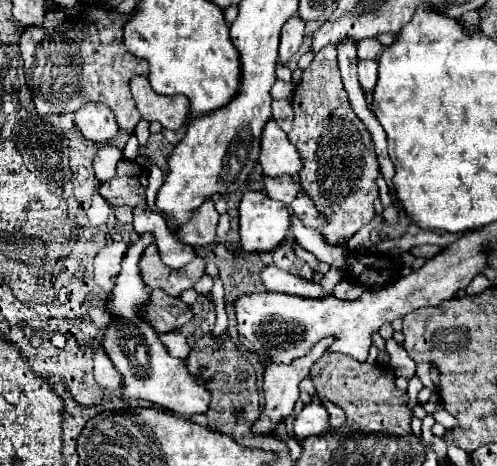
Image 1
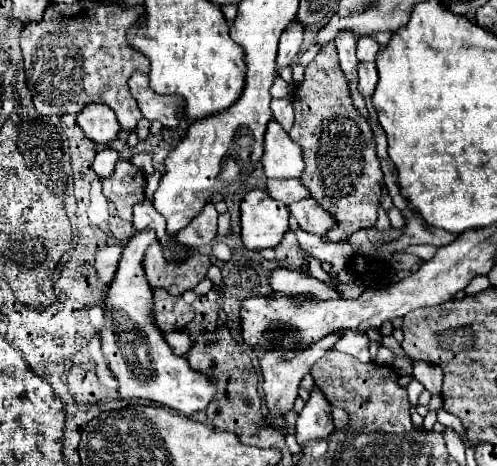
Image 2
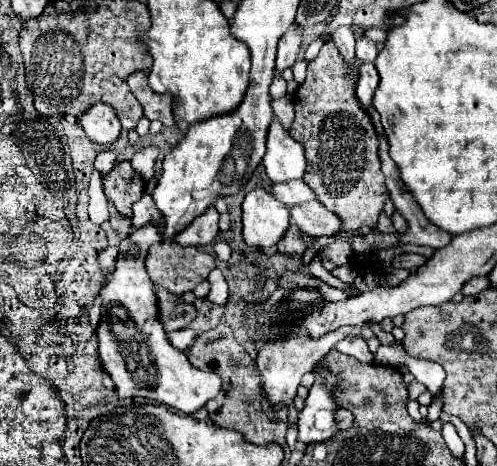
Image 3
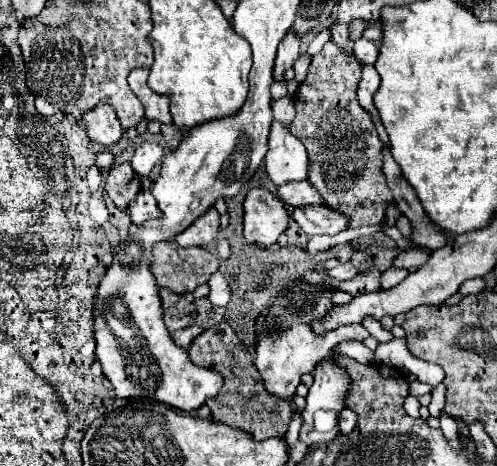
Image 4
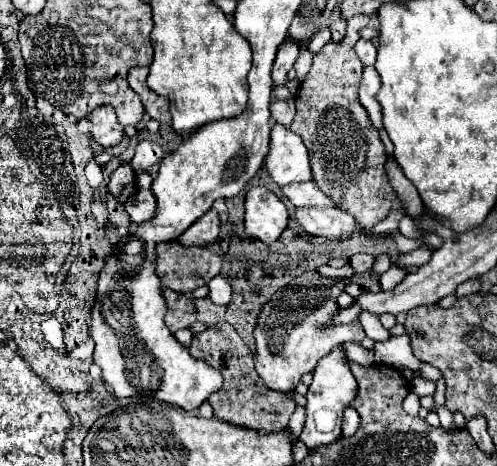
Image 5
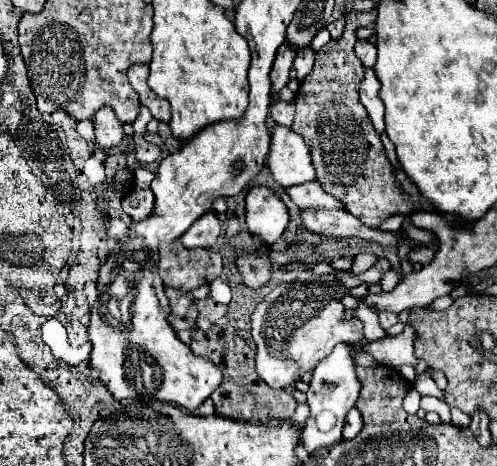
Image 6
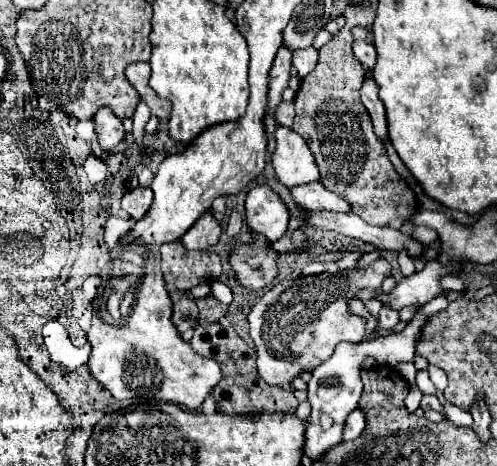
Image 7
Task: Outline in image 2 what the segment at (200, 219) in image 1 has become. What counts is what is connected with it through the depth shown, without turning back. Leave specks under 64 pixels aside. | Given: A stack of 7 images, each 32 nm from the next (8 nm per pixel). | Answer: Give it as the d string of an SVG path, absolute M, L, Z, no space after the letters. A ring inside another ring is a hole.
M208 202L202 208L202 212L196 218L192 218L192 222L176 234L176 240L188 248L208 246L216 238L216 228L218 228L216 222L218 222L218 212L214 204Z

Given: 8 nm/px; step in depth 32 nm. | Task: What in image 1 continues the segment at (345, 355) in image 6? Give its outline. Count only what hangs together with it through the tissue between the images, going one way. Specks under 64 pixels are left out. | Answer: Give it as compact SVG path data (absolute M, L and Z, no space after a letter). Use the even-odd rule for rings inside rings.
M314 396L308 406L296 416L294 420L294 434L296 438L308 438L308 436L320 436L330 428L328 424L328 412L318 404L318 398Z

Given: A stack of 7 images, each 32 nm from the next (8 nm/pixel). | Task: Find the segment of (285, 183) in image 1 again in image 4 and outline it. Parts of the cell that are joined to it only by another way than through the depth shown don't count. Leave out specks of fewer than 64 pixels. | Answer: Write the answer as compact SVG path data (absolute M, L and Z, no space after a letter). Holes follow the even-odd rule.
M288 182L282 186L276 186L276 196L282 200L286 206L304 206L304 204L324 204L320 200L320 194L312 188L312 184L304 182Z

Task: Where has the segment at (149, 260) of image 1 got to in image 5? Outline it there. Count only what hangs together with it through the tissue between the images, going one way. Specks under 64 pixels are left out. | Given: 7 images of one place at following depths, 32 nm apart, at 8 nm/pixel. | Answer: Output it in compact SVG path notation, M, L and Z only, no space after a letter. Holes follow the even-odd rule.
M178 242L156 246L156 276L164 288L174 292L192 292L208 284L222 268L222 258L208 248L186 248Z

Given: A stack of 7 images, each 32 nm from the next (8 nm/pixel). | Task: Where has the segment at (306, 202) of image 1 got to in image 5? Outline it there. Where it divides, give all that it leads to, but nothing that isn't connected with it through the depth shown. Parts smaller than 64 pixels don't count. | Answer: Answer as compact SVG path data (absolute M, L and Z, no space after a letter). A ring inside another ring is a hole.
M298 208L294 216L310 236L338 236L360 230L360 226L354 224L354 218L338 208Z

